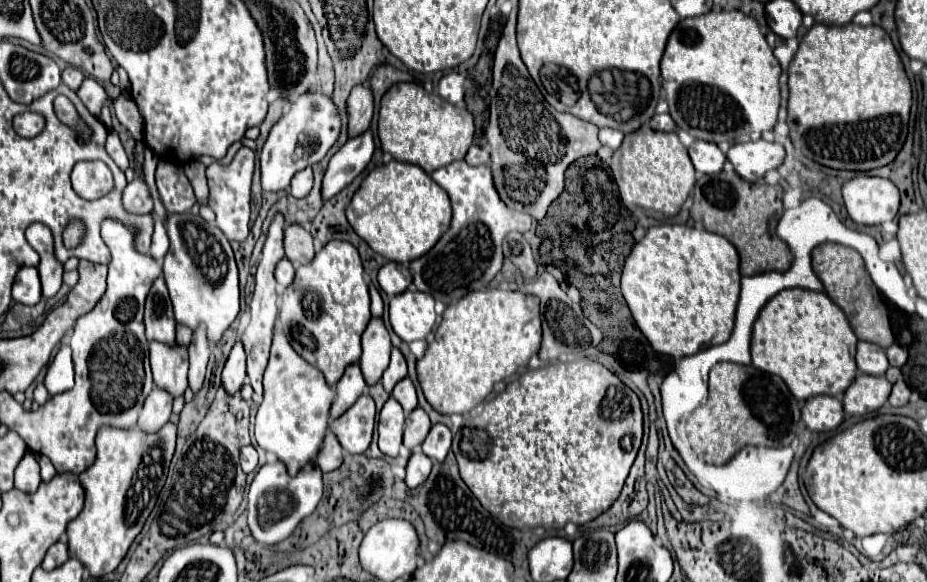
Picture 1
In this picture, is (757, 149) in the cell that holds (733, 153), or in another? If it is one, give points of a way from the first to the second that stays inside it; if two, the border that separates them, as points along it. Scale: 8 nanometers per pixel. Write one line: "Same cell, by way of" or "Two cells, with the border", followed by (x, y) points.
Same cell, by way of (745, 149)

